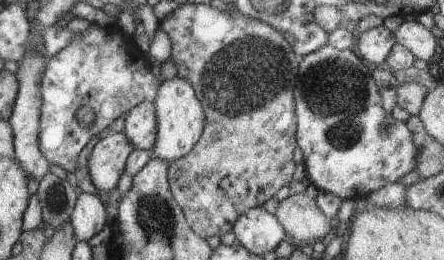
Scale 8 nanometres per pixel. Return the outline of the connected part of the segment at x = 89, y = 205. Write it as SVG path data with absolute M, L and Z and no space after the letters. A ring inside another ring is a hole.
M79 192L70 216L77 241L87 242L109 222L98 195Z

